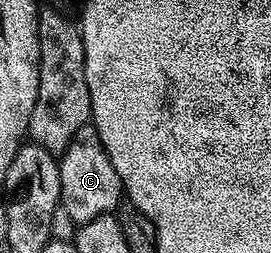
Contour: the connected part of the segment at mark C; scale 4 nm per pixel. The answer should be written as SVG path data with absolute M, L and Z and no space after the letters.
M86 124L75 132L71 144L59 156L59 184L61 185L60 209L71 216L75 224L95 220L95 216L114 213L122 205L123 191L119 172L99 140L99 132L91 124Z

